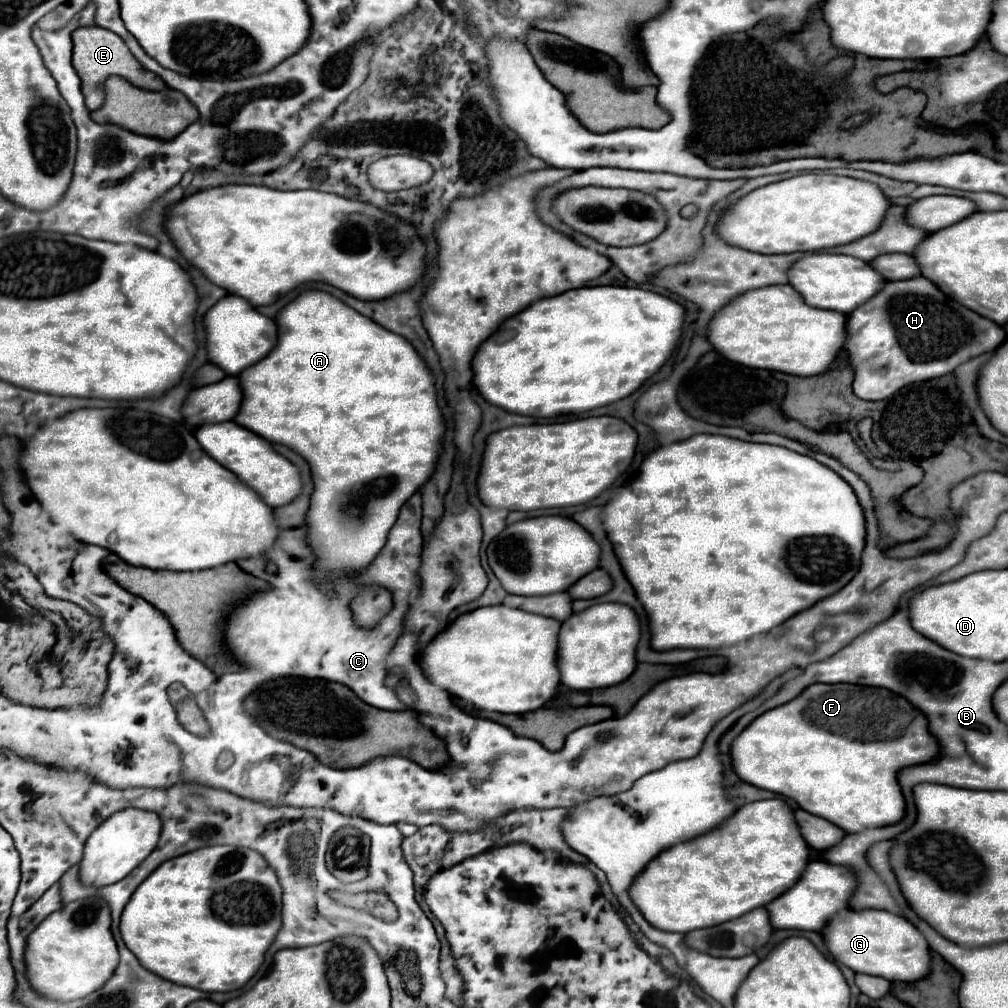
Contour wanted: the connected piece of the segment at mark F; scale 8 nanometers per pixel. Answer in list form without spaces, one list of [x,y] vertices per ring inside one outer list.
[[[812,684],[790,704],[758,716],[732,744],[738,776],[758,788],[796,800],[806,812],[826,818],[846,832],[882,828],[904,818],[906,802],[898,772],[940,758],[940,744],[928,732],[928,720],[906,698],[886,690],[852,684]]]

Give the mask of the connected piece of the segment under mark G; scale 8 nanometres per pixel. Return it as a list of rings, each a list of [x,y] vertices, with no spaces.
[[[848,910],[834,916],[824,928],[824,940],[828,950],[852,968],[856,974],[880,976],[888,982],[914,984],[930,974],[930,948],[920,930],[906,918],[884,910]]]

